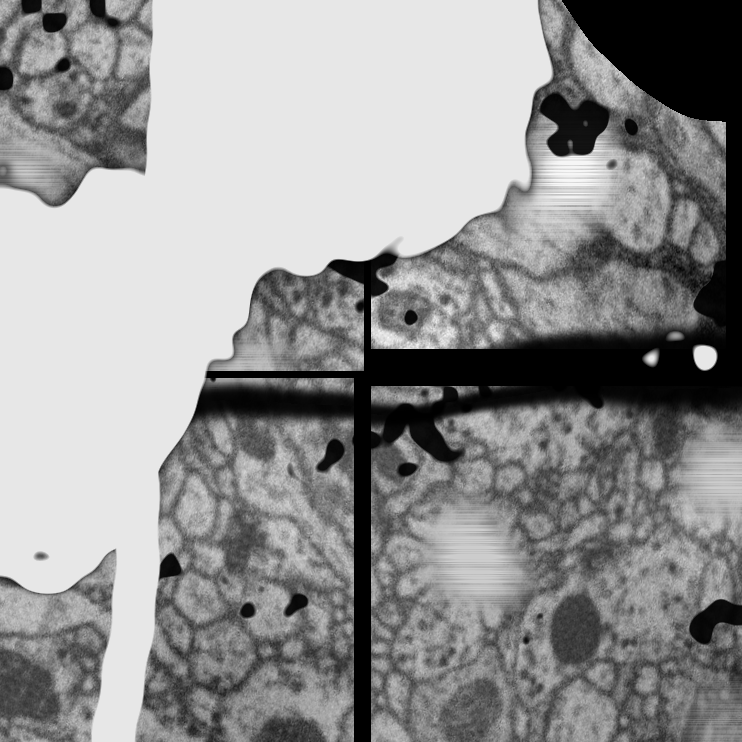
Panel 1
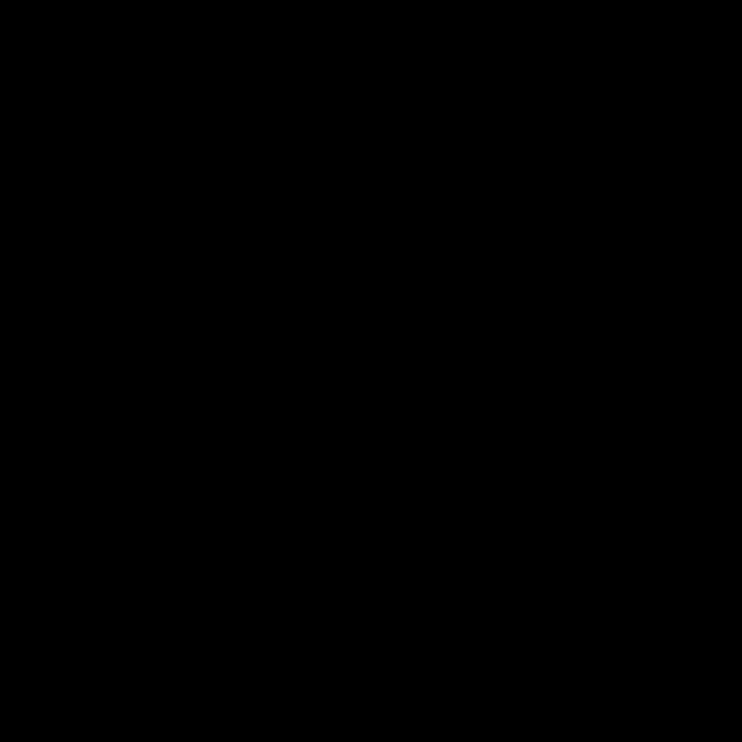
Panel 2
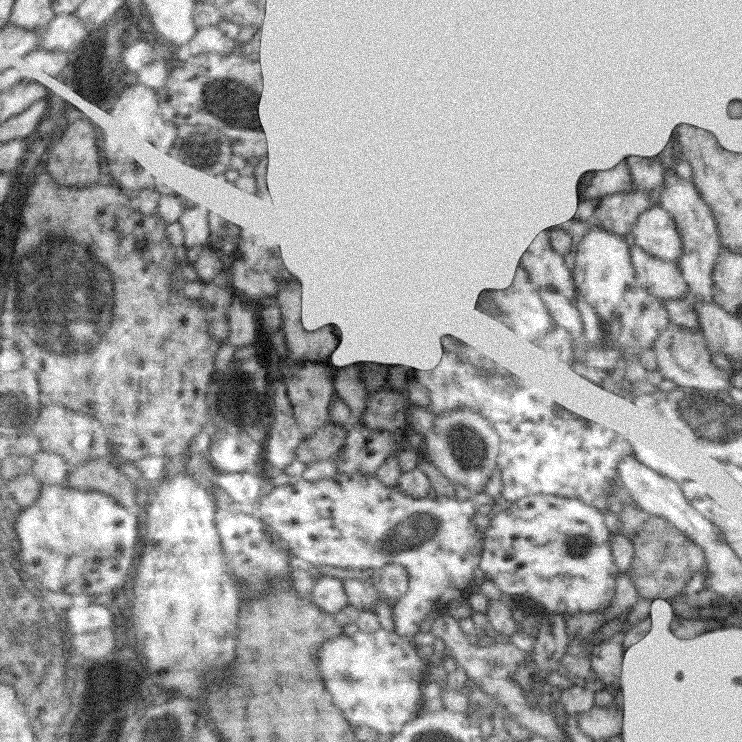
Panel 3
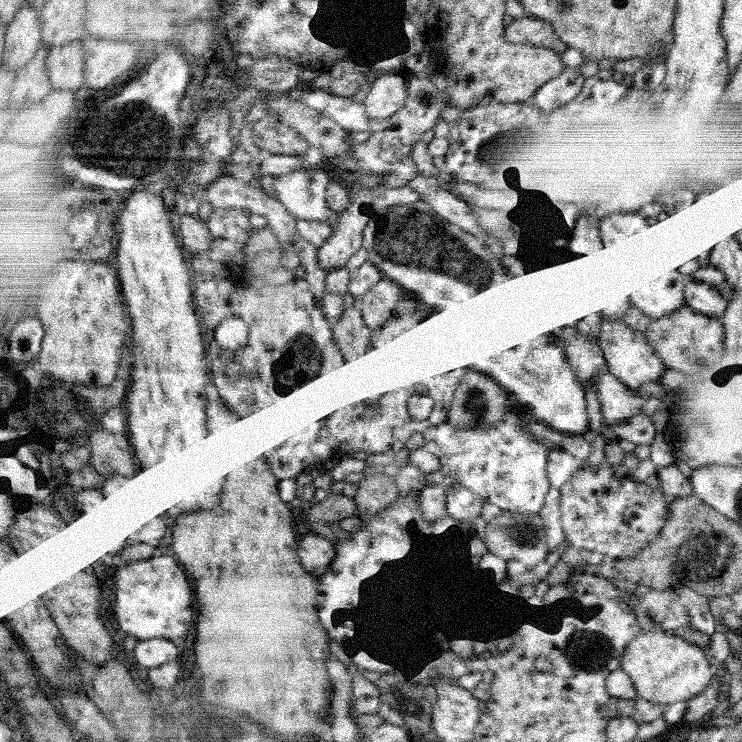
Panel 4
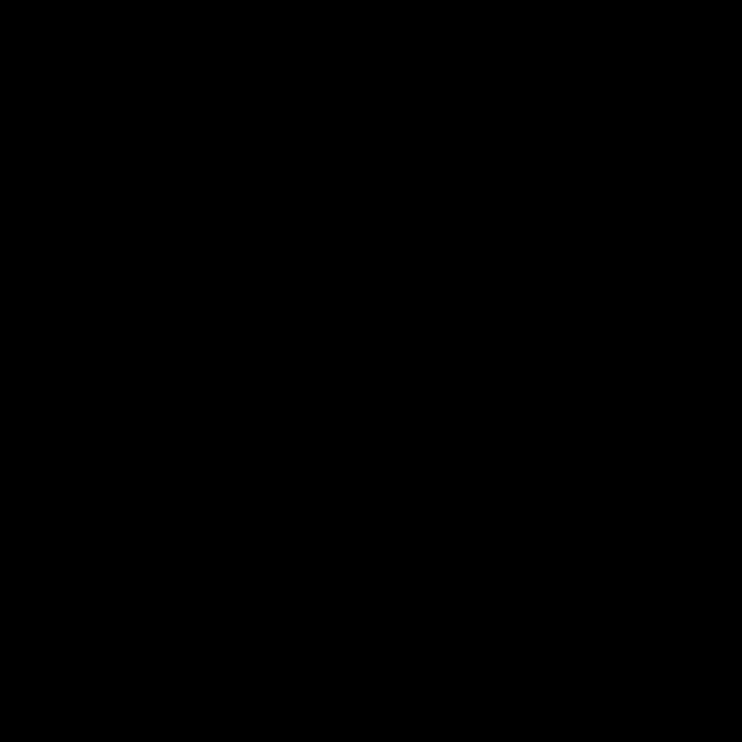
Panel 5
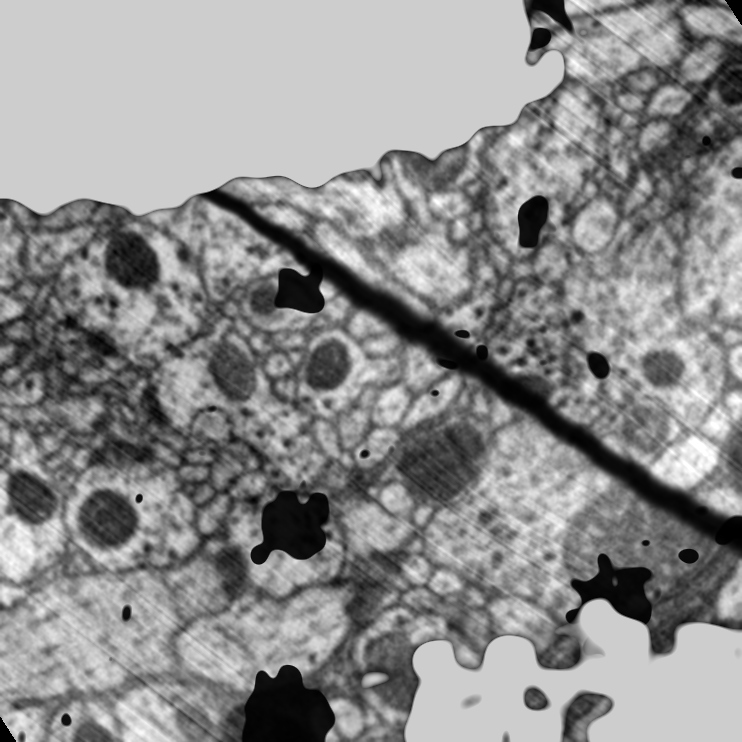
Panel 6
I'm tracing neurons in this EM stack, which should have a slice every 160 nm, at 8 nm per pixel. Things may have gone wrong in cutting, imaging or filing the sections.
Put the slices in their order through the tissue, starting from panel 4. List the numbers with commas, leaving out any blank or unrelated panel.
4, 1, 3, 6

